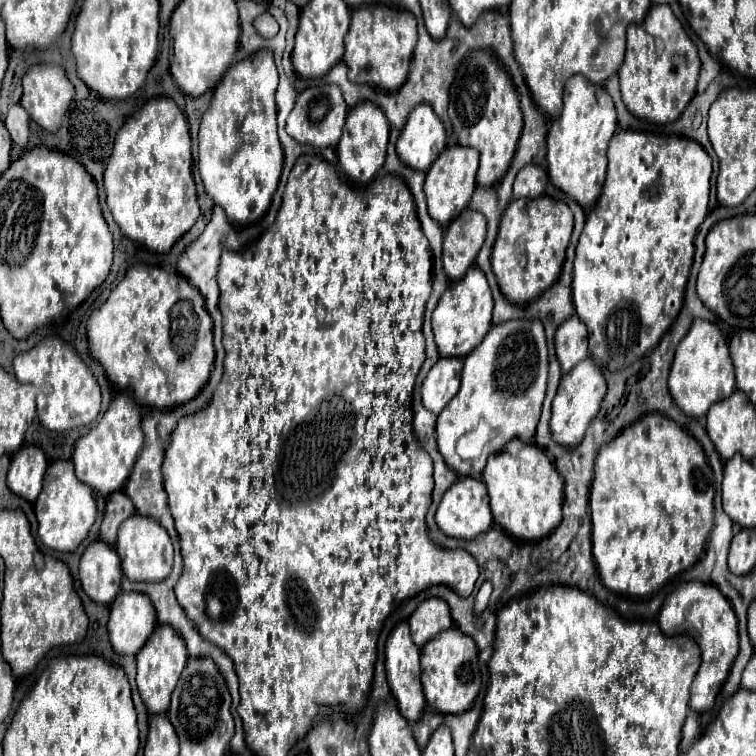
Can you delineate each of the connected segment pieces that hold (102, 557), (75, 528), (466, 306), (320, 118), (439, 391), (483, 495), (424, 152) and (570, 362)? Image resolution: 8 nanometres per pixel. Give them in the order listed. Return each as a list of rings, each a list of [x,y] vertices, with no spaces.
[[[104,541],[90,543],[80,557],[78,577],[82,581],[82,589],[92,601],[108,605],[112,597],[120,593],[122,581],[116,549],[112,545],[104,545]]]
[[[70,461],[50,463],[44,475],[42,493],[34,503],[34,513],[38,519],[38,537],[46,547],[70,553],[84,541],[96,519],[96,501],[92,497],[92,489],[76,479],[74,465]]]
[[[474,265],[460,281],[446,289],[446,293],[440,297],[434,309],[432,329],[440,357],[464,359],[484,339],[484,333],[488,333],[490,325],[492,325],[492,293],[484,273]]]
[[[338,85],[308,87],[298,95],[296,105],[294,105],[292,113],[288,115],[286,131],[298,143],[306,143],[306,145],[314,145],[314,147],[330,147],[330,145],[334,147],[340,141],[346,113],[348,113],[348,107],[342,99],[342,93],[340,93]]]
[[[440,359],[422,383],[422,403],[428,411],[440,413],[458,393],[462,361]]]
[[[460,477],[442,497],[440,507],[436,511],[436,523],[438,527],[456,537],[456,539],[470,539],[476,537],[492,527],[492,511],[488,505],[488,493],[484,489],[484,483],[472,477]]]
[[[424,103],[412,109],[408,121],[396,141],[396,153],[402,163],[412,169],[428,171],[434,159],[446,147],[446,129],[434,109]]]
[[[572,315],[556,331],[556,357],[560,361],[562,373],[570,373],[580,361],[588,357],[588,337],[586,325]]]

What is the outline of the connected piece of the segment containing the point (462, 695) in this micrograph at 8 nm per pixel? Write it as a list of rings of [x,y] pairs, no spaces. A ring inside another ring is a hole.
[[[452,627],[444,633],[438,633],[422,649],[420,657],[422,667],[422,689],[426,705],[450,715],[460,715],[472,707],[480,691],[480,669],[478,669],[478,647],[470,635],[464,635],[458,627]]]

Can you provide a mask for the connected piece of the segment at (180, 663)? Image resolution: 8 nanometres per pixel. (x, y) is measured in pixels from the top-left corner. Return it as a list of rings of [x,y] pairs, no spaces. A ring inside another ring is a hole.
[[[156,625],[156,629],[152,631],[152,637],[148,637],[148,641],[144,643],[144,649],[140,649],[140,653],[136,655],[136,661],[138,661],[136,683],[138,683],[138,691],[144,699],[150,715],[166,713],[166,709],[170,705],[170,695],[180,679],[186,659],[188,659],[186,645],[184,645],[182,637],[176,633],[176,629],[172,629],[170,625]]]

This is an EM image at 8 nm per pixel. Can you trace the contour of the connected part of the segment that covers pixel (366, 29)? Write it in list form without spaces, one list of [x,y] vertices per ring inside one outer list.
[[[360,5],[360,9],[356,9],[350,17],[350,29],[344,43],[346,51],[342,61],[348,65],[348,77],[352,83],[366,83],[376,89],[396,91],[406,81],[416,47],[416,19],[412,13],[402,9]]]

